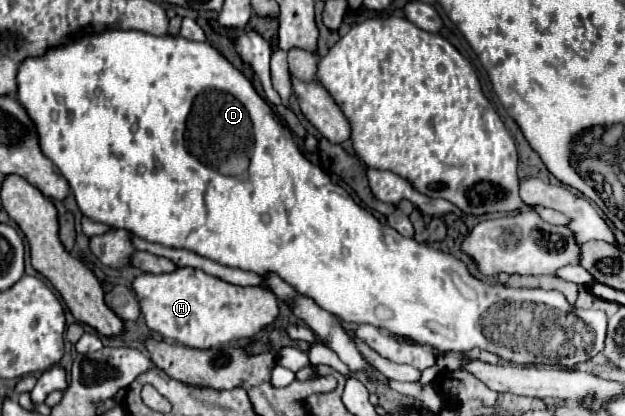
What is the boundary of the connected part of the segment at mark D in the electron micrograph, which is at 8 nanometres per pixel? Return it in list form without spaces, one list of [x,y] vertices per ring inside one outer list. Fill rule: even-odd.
[[[103,30],[103,32],[77,32],[71,34],[71,40],[59,46],[51,46],[45,50],[45,54],[37,58],[25,58],[19,64],[17,70],[17,102],[25,108],[27,116],[35,124],[41,152],[53,160],[59,168],[59,172],[69,182],[71,192],[75,194],[75,200],[81,208],[81,212],[95,220],[103,222],[111,228],[123,228],[127,232],[133,232],[135,236],[157,242],[169,248],[185,248],[193,250],[199,256],[211,258],[219,264],[243,268],[249,272],[255,272],[259,276],[275,274],[281,280],[285,280],[293,290],[299,294],[311,298],[315,304],[319,304],[323,310],[339,316],[345,322],[355,324],[373,324],[377,328],[385,328],[391,334],[399,334],[411,340],[417,340],[419,344],[439,348],[441,352],[469,352],[473,348],[483,348],[499,358],[513,362],[513,364],[551,364],[551,366],[563,366],[573,368],[579,362],[589,360],[597,352],[603,350],[605,340],[605,328],[607,328],[607,316],[599,310],[577,310],[571,306],[561,292],[547,292],[547,290],[513,290],[501,284],[489,286],[477,278],[473,278],[463,262],[453,258],[451,254],[443,254],[441,250],[433,250],[427,244],[419,244],[413,238],[401,236],[395,228],[383,226],[369,210],[355,204],[355,200],[349,196],[347,190],[331,182],[328,172],[319,164],[311,164],[301,150],[297,148],[293,134],[287,130],[287,126],[281,124],[273,108],[257,94],[253,84],[245,78],[243,72],[239,72],[221,52],[217,52],[209,42],[203,42],[203,52],[199,52],[199,42],[191,42],[183,36],[151,36],[145,32],[135,30]],[[501,304],[503,308],[503,320],[487,326],[485,320],[481,320],[487,310],[493,312],[493,306]],[[493,330],[499,330],[499,340],[495,342]]]

